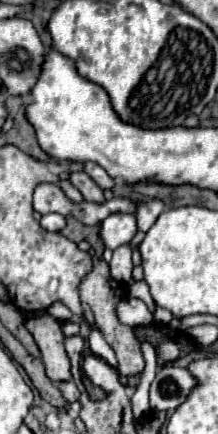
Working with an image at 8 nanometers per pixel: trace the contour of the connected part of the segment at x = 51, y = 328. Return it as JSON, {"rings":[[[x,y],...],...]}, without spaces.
{"rings":[[[40,315],[40,317],[28,319],[24,325],[32,333],[36,345],[40,347],[46,375],[52,381],[70,379],[70,361],[64,351],[64,335],[62,335],[60,323],[50,315]]]}

